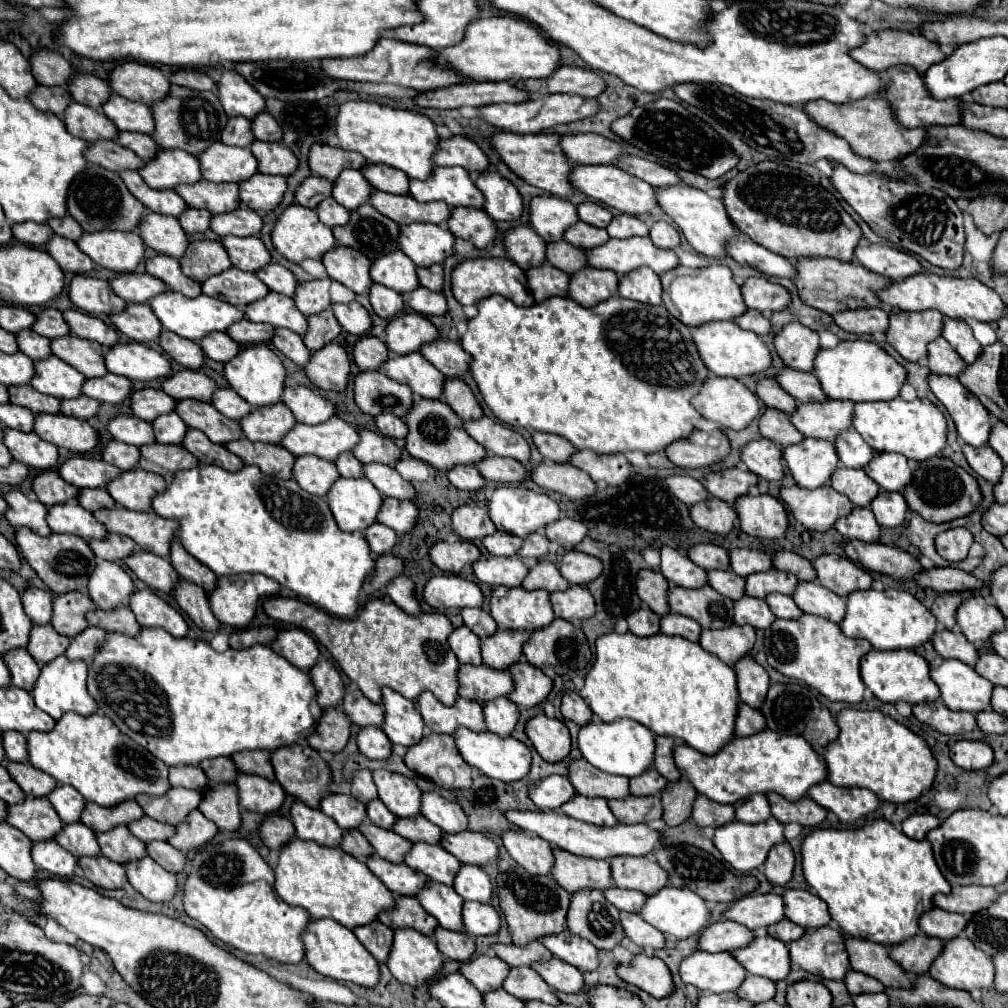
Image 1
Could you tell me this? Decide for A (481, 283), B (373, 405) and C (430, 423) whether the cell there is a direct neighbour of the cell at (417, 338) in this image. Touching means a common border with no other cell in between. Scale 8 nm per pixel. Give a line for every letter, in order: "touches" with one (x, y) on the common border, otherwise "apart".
A: apart
B: apart
C: apart

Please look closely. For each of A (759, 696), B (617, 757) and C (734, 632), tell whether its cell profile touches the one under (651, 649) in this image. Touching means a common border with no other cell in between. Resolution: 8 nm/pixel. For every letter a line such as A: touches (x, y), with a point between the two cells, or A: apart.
A: touches (736, 684)
B: touches (629, 719)
C: touches (714, 655)

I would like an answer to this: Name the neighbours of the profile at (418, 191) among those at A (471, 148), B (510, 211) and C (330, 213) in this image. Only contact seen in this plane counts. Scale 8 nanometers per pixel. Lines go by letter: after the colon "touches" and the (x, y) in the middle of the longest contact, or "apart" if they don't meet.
A: touches (458, 166)
B: touches (480, 190)
C: apart

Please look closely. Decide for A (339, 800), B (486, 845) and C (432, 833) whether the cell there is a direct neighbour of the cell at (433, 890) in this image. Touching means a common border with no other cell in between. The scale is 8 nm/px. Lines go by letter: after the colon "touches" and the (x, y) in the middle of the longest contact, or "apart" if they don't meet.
A: apart
B: apart
C: apart

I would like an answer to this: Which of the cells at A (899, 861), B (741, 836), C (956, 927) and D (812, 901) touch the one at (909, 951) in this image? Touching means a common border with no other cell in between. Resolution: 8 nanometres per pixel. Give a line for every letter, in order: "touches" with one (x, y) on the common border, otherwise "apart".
A: touches (905, 940)
B: apart
C: touches (933, 936)
D: apart

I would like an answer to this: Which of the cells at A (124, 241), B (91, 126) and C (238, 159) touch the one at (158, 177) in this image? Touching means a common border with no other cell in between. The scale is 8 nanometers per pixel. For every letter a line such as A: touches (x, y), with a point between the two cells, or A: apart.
A: apart
B: apart
C: touches (201, 167)

